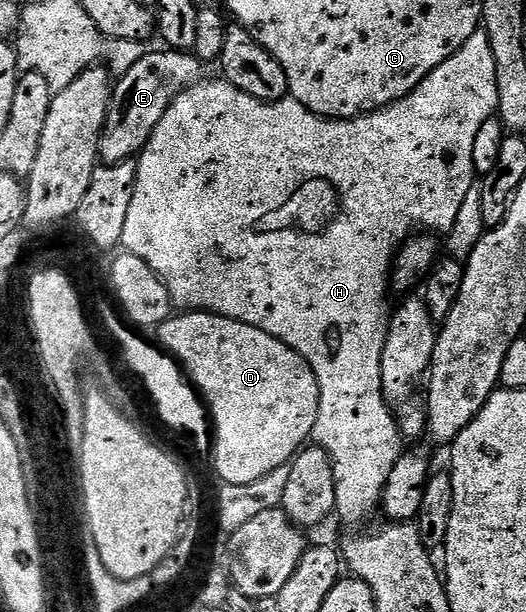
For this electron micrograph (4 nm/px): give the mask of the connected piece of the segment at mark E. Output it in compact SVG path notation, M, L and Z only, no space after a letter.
M160 49L132 60L111 91L109 112L103 125L97 154L102 164L122 163L140 155L163 113L187 87L202 82L203 64L191 53Z

